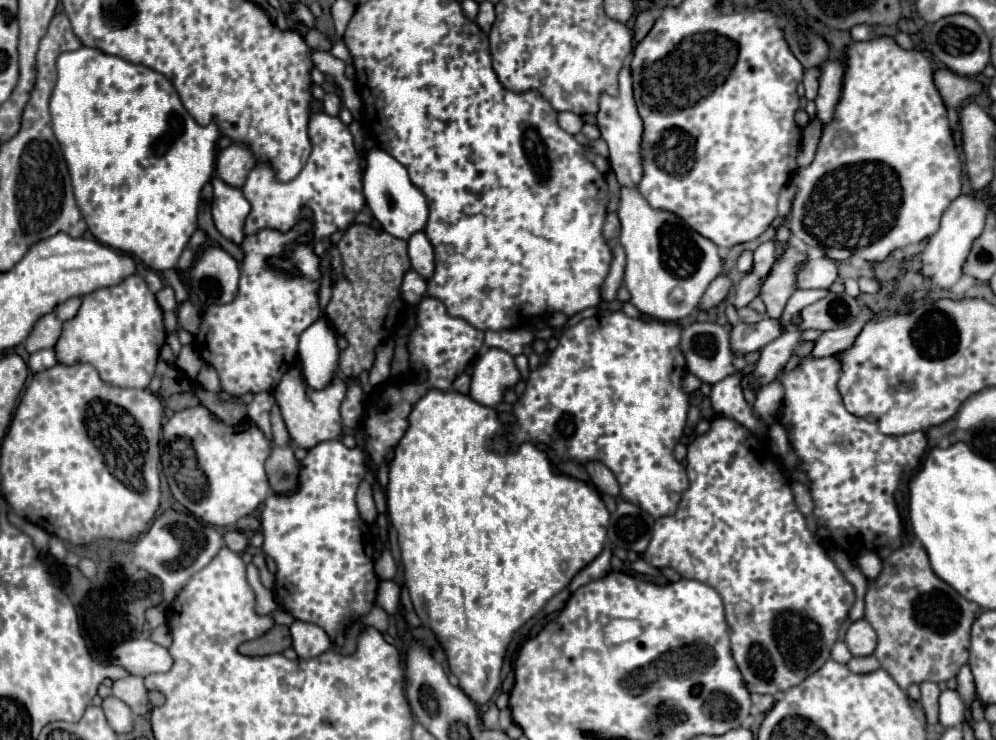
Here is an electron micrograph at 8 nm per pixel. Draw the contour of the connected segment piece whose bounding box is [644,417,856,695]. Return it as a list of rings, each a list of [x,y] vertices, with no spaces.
[[[716,417],[708,429],[708,433],[704,433],[702,437],[694,439],[688,445],[688,479],[690,479],[690,487],[684,491],[682,501],[678,505],[678,511],[670,517],[660,517],[654,523],[654,535],[650,539],[648,551],[644,551],[644,561],[654,565],[654,567],[670,567],[674,571],[678,571],[684,579],[696,579],[702,581],[706,585],[710,585],[712,589],[716,589],[724,601],[724,611],[726,611],[726,621],[730,625],[730,641],[732,641],[732,655],[734,661],[742,673],[742,679],[748,687],[750,693],[760,693],[760,695],[776,695],[780,691],[788,691],[790,687],[802,683],[808,675],[812,675],[814,671],[818,671],[828,659],[830,659],[830,651],[834,641],[838,639],[838,629],[842,625],[842,621],[848,617],[848,611],[852,609],[856,595],[854,595],[854,587],[846,581],[846,577],[842,575],[842,571],[836,567],[836,563],[832,561],[832,557],[828,555],[828,551],[822,547],[822,543],[816,539],[816,535],[808,529],[804,515],[798,511],[792,489],[788,479],[784,477],[780,465],[774,461],[774,457],[768,455],[768,459],[764,457],[764,443],[744,425],[740,425],[738,421],[730,419],[730,417]]]

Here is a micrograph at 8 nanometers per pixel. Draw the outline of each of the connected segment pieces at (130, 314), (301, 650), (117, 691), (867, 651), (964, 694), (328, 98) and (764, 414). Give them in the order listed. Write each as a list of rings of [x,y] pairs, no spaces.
[[[130,275],[114,287],[104,287],[84,295],[76,317],[64,323],[54,351],[56,361],[62,365],[92,365],[100,373],[100,379],[104,379],[108,385],[124,389],[148,389],[164,343],[166,329],[162,309],[156,303],[154,293],[146,287],[144,279],[140,275]]]
[[[294,621],[290,625],[290,635],[292,635],[292,647],[302,659],[310,659],[332,649],[332,641],[318,625]]]
[[[130,675],[124,679],[116,679],[112,685],[112,695],[124,701],[136,715],[148,713],[148,695],[142,677]]]
[[[860,619],[850,625],[846,633],[846,645],[852,655],[872,655],[876,649],[876,631],[866,619]]]
[[[964,665],[964,667],[960,669],[960,673],[956,675],[956,679],[958,679],[958,693],[960,693],[960,697],[964,699],[964,703],[966,703],[966,707],[968,707],[970,701],[976,697],[974,679],[972,679],[972,673],[970,673],[968,665]]]
[[[326,93],[324,99],[322,99],[322,103],[324,103],[324,111],[326,111],[328,115],[338,115],[340,97],[338,97],[336,93]]]
[[[772,381],[772,383],[766,383],[760,391],[758,391],[758,397],[756,397],[756,403],[754,403],[754,411],[768,423],[776,423],[776,415],[778,415],[778,407],[784,399],[784,389],[780,385],[780,381]]]

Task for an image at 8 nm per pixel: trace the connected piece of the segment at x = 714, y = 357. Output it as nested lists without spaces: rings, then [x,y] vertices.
[[[692,323],[682,331],[682,351],[688,371],[704,383],[718,383],[728,375],[738,373],[732,363],[728,331],[722,325]]]

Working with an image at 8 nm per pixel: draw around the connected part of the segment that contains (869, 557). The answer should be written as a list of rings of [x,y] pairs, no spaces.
[[[864,551],[858,557],[858,565],[860,565],[860,571],[866,575],[866,579],[874,579],[880,573],[882,561],[880,561],[880,557],[874,551]]]

